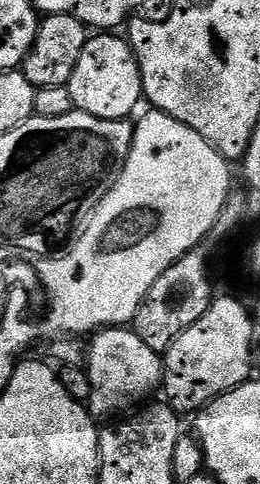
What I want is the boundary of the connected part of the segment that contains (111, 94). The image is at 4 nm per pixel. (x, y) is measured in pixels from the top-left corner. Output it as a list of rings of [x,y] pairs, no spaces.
[[[102,31],[87,40],[84,51],[72,71],[68,86],[75,110],[96,115],[109,121],[124,121],[130,112],[143,100],[142,76],[138,70],[138,60],[130,50],[129,40],[122,41],[110,31]]]

